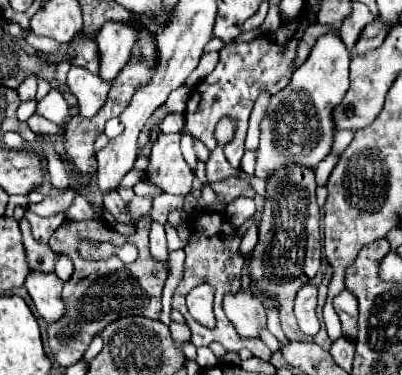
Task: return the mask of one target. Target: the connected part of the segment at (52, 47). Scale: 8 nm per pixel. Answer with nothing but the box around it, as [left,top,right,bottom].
[25,30,60,53]

